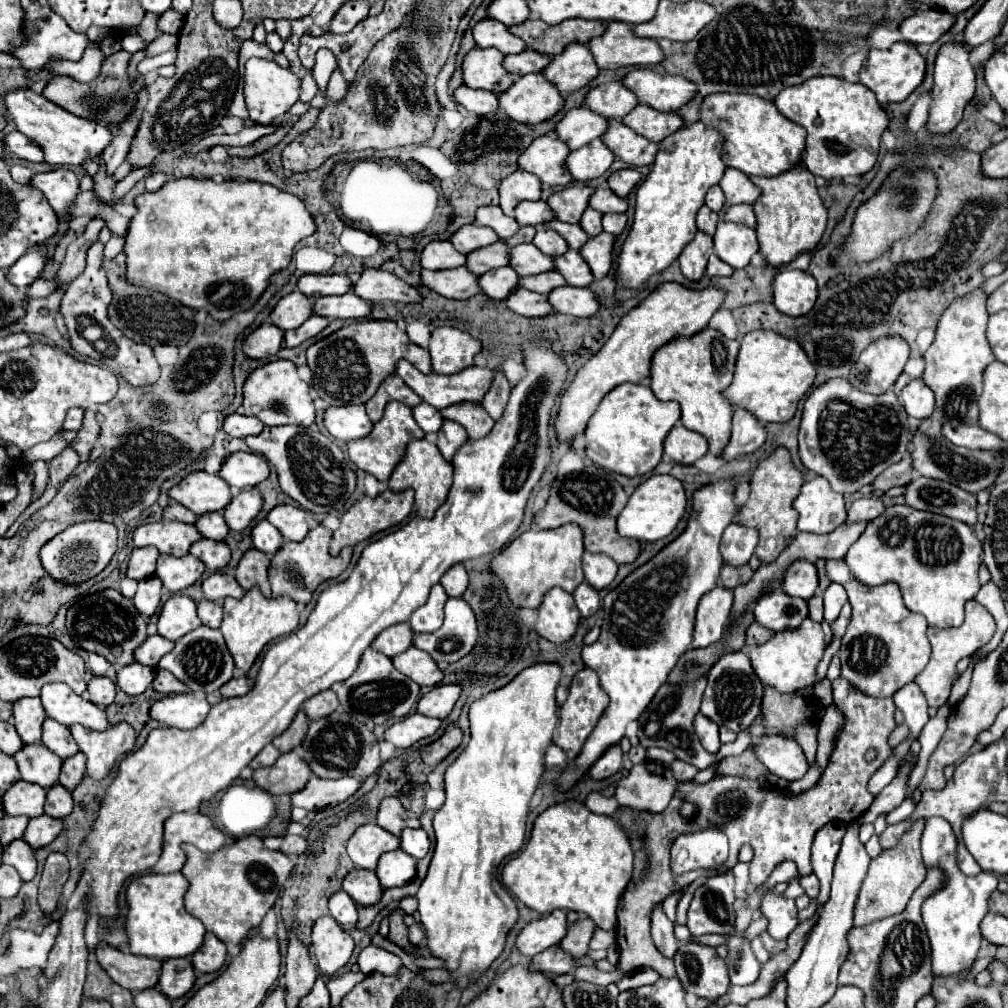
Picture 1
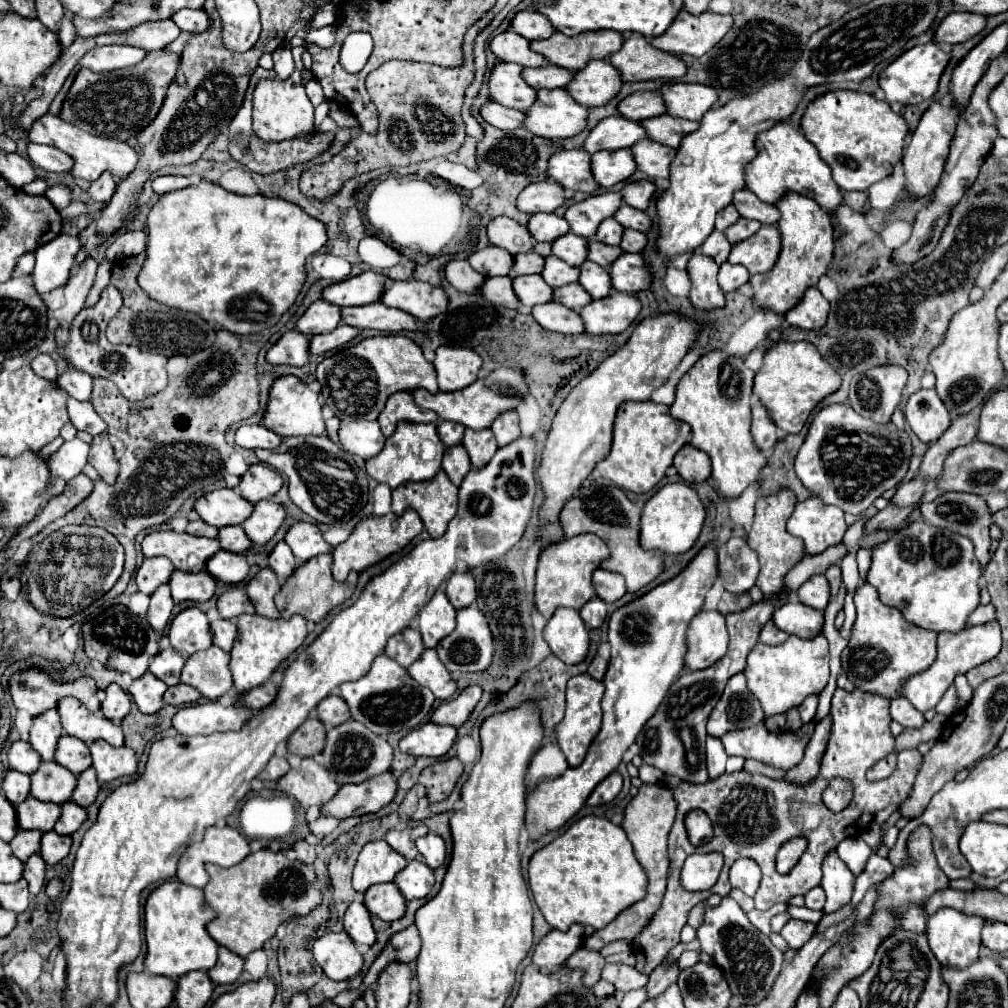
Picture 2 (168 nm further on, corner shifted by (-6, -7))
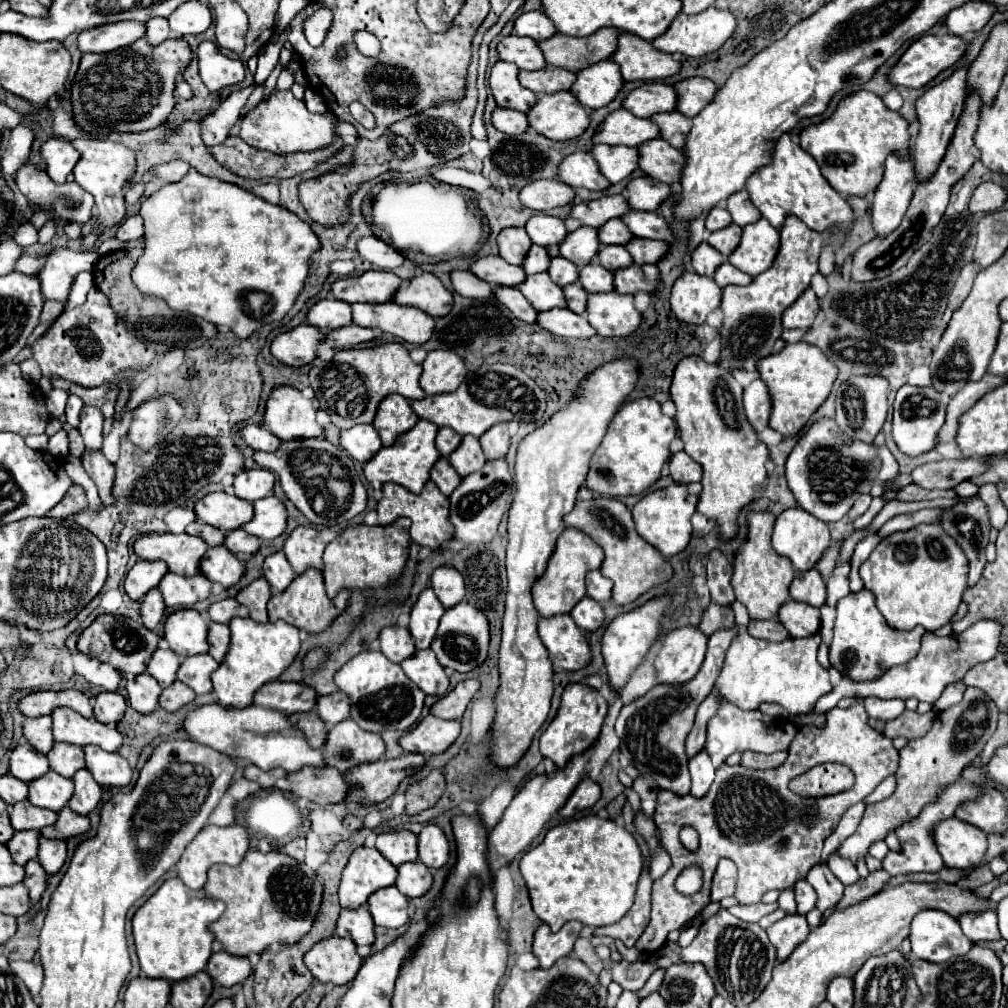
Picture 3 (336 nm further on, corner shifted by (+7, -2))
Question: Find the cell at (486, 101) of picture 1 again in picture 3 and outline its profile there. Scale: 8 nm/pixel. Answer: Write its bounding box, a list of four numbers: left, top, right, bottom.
[492,108,528,136]

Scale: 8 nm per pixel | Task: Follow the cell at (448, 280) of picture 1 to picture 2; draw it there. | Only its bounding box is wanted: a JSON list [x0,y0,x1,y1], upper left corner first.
[479,277,527,311]

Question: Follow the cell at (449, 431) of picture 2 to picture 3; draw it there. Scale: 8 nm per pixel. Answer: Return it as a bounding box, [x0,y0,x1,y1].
[436,430,462,456]

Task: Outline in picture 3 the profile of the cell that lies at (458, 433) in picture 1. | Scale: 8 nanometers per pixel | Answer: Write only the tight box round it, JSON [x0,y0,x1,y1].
[430,456,460,496]

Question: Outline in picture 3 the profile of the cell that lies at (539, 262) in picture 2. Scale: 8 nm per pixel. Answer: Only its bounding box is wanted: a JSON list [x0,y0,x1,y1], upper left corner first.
[522,244,550,274]

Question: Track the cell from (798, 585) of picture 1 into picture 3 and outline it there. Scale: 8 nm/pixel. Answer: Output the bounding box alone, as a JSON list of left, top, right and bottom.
[790,570,826,608]

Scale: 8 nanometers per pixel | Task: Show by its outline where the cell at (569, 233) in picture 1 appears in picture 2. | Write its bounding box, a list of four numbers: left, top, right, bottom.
[589,239,623,267]

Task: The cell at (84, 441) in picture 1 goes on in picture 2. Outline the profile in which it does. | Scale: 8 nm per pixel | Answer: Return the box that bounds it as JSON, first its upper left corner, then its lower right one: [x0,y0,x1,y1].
[89,435,119,485]

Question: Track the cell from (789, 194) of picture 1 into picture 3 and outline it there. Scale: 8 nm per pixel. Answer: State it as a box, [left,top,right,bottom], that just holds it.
[720,214,822,372]

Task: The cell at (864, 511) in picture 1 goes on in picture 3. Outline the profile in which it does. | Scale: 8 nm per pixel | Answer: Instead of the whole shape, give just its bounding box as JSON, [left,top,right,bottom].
[912,458,986,490]

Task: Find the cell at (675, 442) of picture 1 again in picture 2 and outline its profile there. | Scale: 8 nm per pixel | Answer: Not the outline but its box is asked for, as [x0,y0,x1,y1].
[673,445,711,483]

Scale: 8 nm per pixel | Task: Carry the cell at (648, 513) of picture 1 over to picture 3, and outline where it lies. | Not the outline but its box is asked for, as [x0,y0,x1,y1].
[632,484,698,556]

